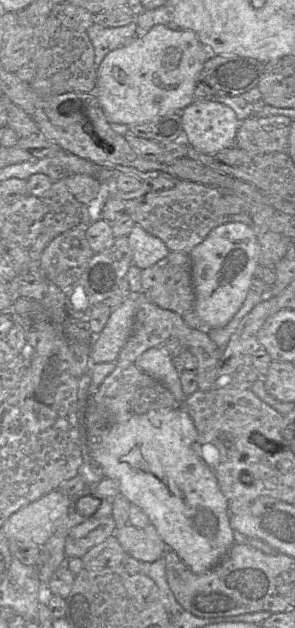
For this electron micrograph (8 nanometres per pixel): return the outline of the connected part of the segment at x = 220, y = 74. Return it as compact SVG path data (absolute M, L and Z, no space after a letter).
M209 55L199 82L222 96L241 96L257 87L266 63L237 55Z

